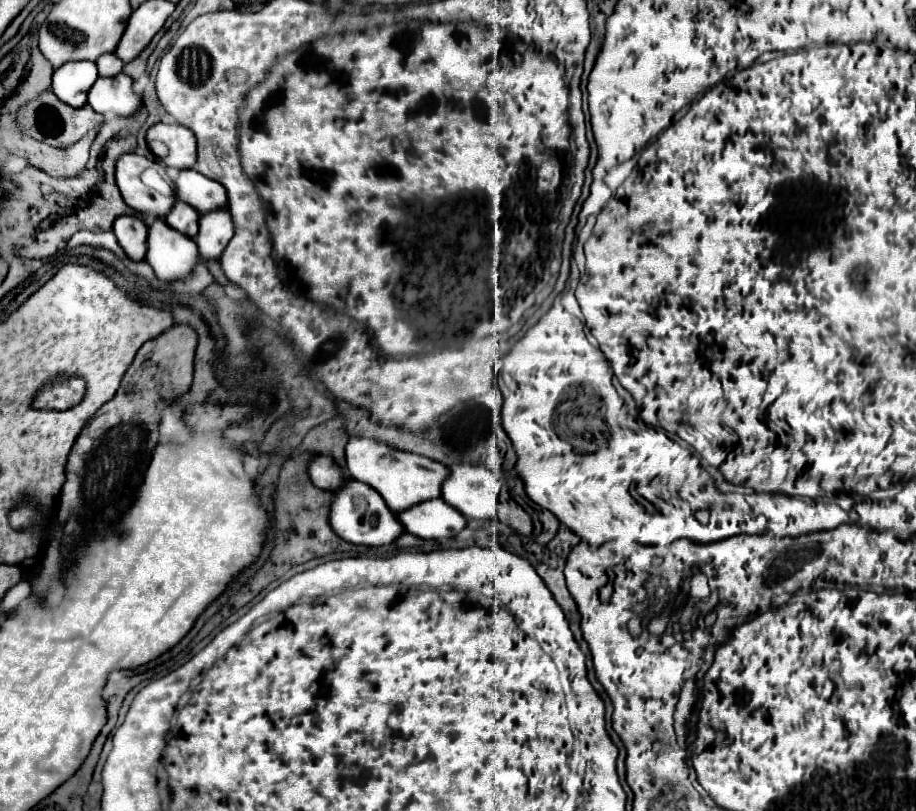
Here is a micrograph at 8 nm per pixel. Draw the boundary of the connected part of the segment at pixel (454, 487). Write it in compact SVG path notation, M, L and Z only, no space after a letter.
M457 464L449 468L451 474L443 482L441 498L457 508L465 518L491 520L495 518L497 496L501 482L495 472L485 466Z

